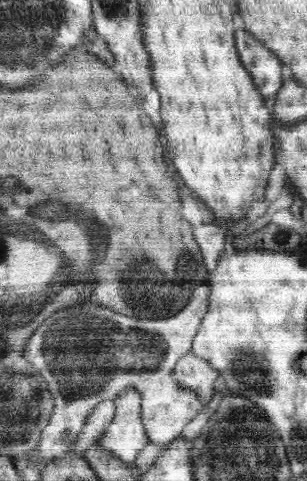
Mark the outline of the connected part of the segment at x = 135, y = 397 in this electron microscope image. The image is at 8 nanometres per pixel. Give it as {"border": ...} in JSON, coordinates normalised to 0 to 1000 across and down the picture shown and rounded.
{"border":[[[417,807],[368,830],[375,863],[309,919],[410,965],[433,963],[485,921],[463,869],[463,819],[443,807]]]}

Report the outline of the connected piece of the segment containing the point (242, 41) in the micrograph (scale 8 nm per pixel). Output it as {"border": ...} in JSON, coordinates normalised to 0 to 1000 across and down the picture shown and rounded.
{"border":[[[775,52],[765,67],[765,94],[779,112],[779,123],[795,141],[814,150],[831,185],[853,198],[866,218],[883,218],[889,204],[919,183],[919,137],[915,125],[866,96],[850,89],[821,69],[801,64],[795,56]]]}

